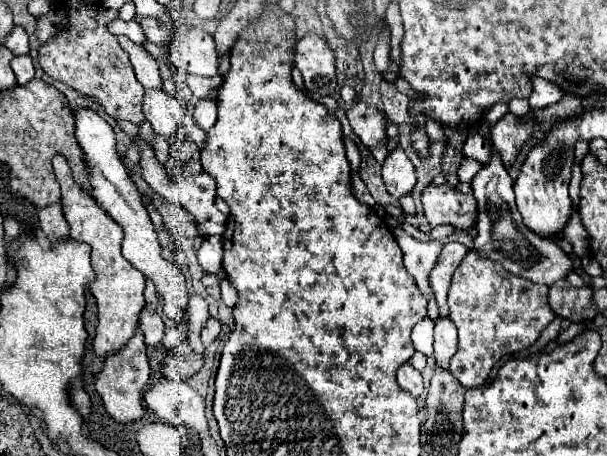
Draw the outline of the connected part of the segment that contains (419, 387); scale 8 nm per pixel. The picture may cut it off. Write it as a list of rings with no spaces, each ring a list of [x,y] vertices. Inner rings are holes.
[[[411,362],[403,364],[399,370],[397,370],[397,382],[403,390],[407,390],[409,394],[413,394],[415,398],[423,392],[423,378],[421,378],[421,372],[417,372]]]

